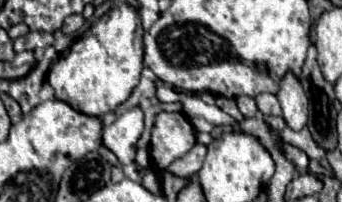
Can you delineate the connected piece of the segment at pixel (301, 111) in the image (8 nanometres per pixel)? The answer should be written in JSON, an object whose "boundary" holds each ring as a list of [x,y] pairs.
{"boundary":[[[289,71],[281,81],[279,81],[279,93],[277,99],[283,109],[283,117],[287,125],[293,131],[299,131],[307,125],[307,105],[309,99],[299,83],[299,79]]]}

